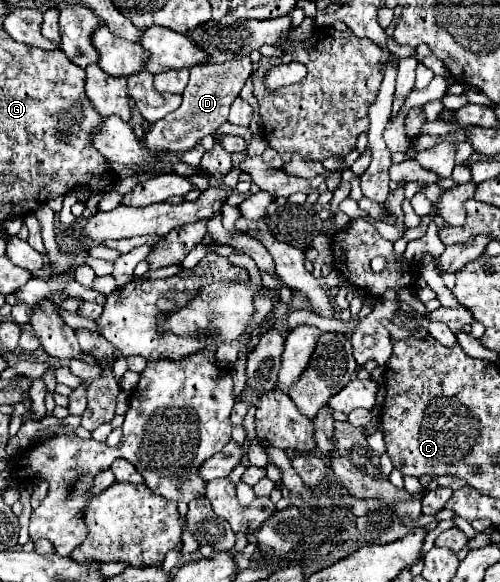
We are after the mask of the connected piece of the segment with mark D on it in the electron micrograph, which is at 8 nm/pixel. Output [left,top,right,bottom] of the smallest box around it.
[142,57,252,153]

